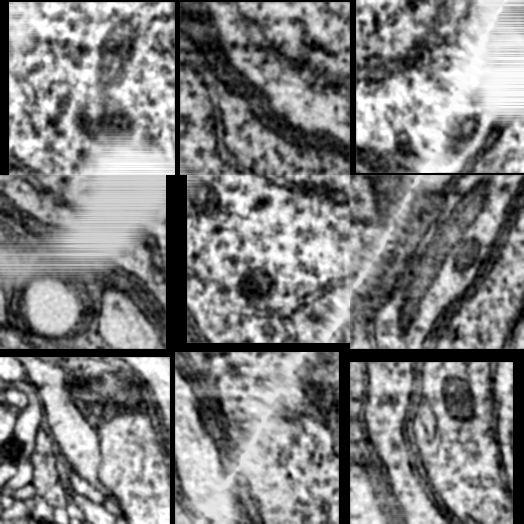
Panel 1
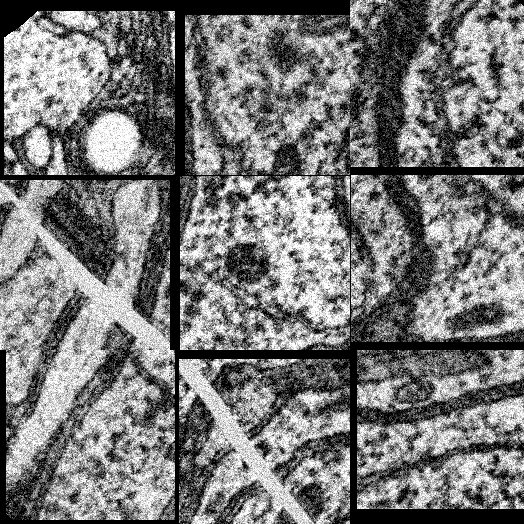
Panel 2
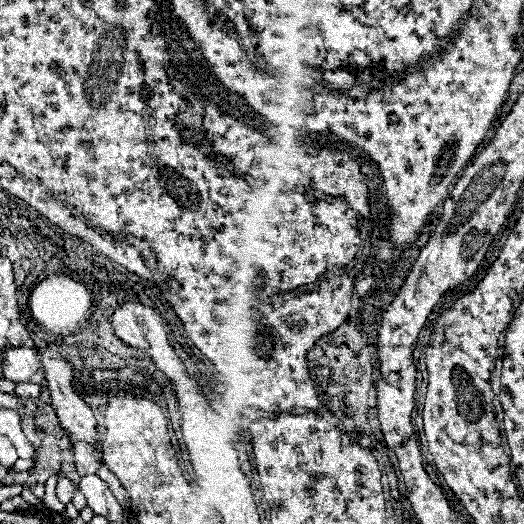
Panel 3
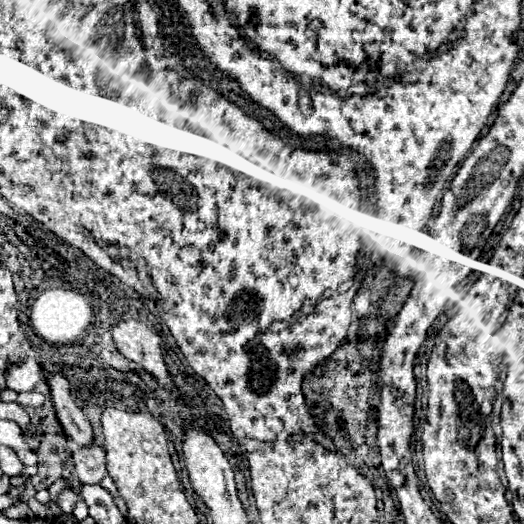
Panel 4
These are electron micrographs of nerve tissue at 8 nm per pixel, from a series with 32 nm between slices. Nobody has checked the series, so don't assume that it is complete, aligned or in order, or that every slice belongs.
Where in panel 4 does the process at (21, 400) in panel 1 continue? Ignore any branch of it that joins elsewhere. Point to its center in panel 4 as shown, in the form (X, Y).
(26, 400)

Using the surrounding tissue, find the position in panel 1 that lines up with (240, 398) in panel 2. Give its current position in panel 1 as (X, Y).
(332, 367)

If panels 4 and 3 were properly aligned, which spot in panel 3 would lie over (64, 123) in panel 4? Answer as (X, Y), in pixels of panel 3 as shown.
(63, 113)

